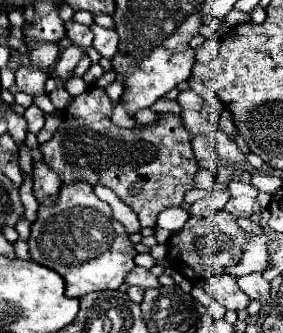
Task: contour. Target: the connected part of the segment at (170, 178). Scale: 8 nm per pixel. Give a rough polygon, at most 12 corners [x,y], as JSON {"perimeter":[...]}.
{"perimeter":[[106,92],[72,100],[40,144],[62,184],[106,186],[156,226],[196,188],[176,114],[134,130]]}

